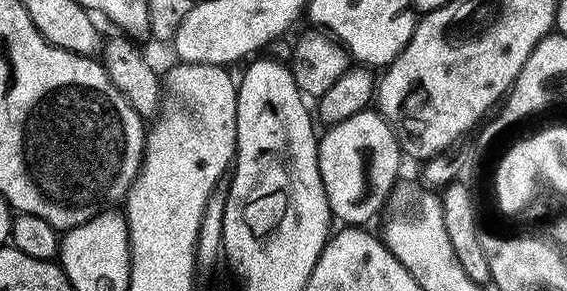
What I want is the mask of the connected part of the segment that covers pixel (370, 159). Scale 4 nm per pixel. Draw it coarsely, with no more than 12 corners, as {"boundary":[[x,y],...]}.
{"boundary":[[365,112],[335,117],[314,142],[331,214],[362,219],[396,162]]}

